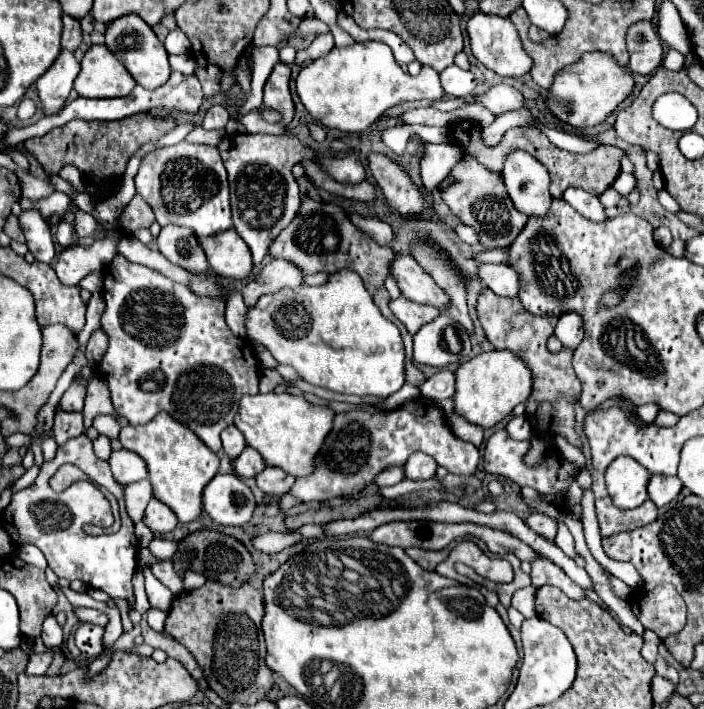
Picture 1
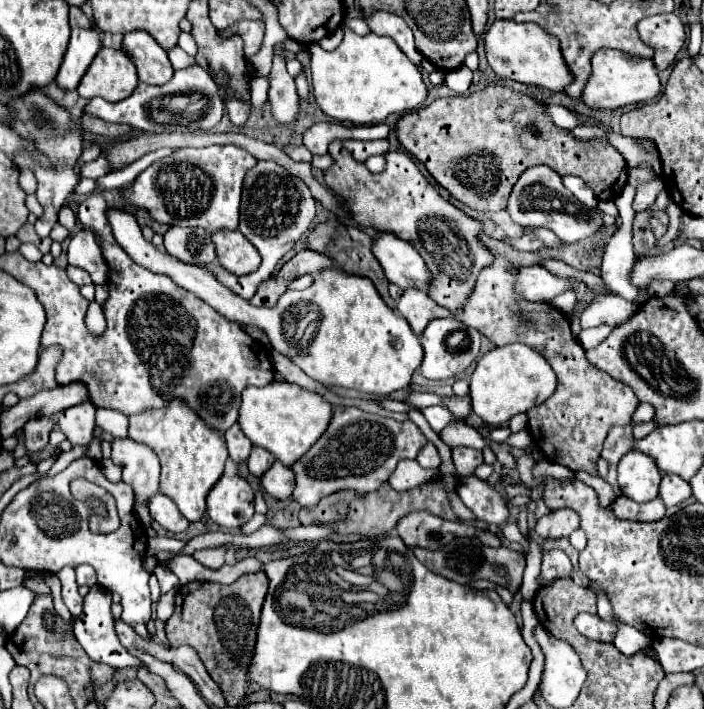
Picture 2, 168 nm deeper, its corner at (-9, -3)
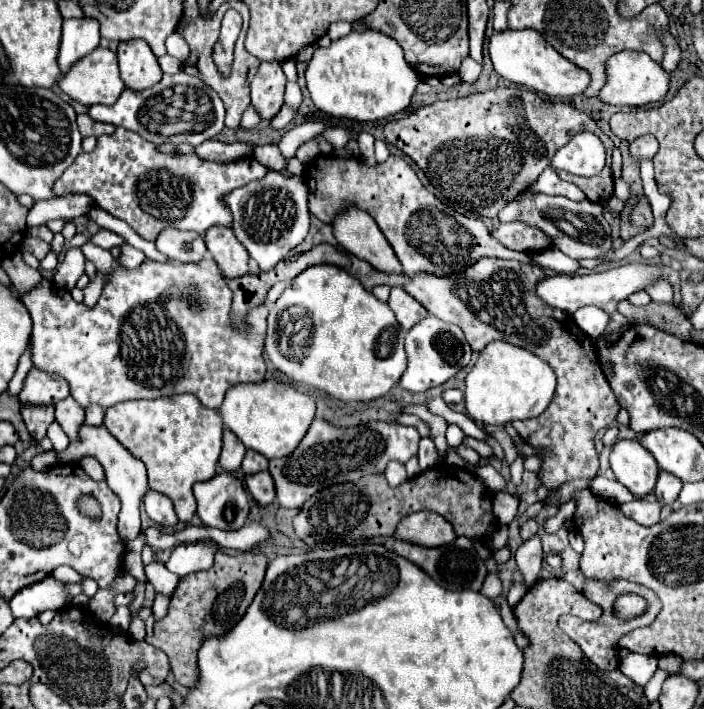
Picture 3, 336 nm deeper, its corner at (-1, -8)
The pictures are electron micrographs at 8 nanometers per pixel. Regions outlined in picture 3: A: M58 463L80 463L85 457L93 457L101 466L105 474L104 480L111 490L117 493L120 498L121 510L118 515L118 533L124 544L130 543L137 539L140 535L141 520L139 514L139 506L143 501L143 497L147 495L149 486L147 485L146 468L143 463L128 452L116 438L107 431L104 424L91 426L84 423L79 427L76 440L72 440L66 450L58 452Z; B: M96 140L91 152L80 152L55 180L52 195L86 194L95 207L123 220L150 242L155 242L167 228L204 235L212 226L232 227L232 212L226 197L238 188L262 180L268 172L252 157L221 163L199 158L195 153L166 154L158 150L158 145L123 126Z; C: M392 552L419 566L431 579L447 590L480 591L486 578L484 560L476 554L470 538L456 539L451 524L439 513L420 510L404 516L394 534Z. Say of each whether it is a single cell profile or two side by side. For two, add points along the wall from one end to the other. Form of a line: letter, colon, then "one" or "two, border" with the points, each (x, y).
A: one
B: one
C: two, border (395, 539), (404, 539), (427, 547), (436, 547), (455, 540)

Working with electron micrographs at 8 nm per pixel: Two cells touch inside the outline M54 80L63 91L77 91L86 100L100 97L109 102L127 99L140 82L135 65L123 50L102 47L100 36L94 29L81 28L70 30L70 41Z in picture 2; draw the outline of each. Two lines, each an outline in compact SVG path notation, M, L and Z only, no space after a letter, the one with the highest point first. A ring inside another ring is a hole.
M72 28L63 62L54 79L57 87L76 91L101 47L100 36L94 29Z
M101 47L98 55L93 59L93 63L87 69L86 75L81 78L81 83L76 91L86 100L100 97L109 102L116 102L132 95L139 82L135 65L123 50L117 51L113 48Z

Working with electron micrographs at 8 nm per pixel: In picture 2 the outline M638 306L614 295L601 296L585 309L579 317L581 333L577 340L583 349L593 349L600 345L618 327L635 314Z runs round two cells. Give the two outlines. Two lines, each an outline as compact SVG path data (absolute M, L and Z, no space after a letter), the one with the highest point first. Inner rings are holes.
M614 295L601 296L585 309L579 317L581 329L595 328L599 325L613 325L618 327L635 314L638 306L634 302L626 301Z
M602 324L595 328L582 330L577 340L579 340L579 344L583 346L583 349L593 349L607 339L614 327L613 325Z

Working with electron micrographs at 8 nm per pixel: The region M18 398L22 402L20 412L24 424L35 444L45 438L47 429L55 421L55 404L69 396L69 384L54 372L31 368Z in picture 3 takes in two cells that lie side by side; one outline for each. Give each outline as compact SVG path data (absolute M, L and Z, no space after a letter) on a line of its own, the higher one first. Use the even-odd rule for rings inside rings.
M31 368L23 383L23 389L19 392L18 398L25 404L57 404L58 400L69 396L69 384L54 372L45 372Z
M21 403L20 412L24 420L24 424L35 444L45 438L47 429L53 421L54 404L25 404Z

